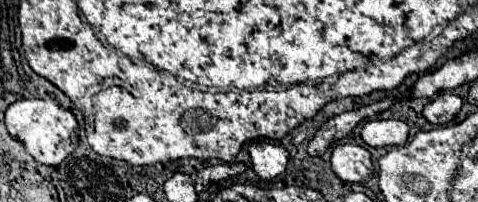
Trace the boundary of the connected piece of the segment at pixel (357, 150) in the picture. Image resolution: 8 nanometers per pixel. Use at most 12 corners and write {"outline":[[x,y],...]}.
{"outline":[[339,144],[331,168],[343,182],[363,182],[357,170],[373,170],[371,154],[357,144]]}

